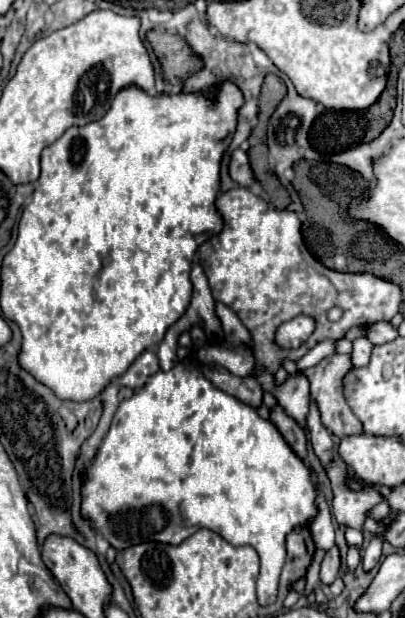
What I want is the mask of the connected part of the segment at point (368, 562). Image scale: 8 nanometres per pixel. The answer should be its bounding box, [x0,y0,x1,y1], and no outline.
[363,535,381,571]

